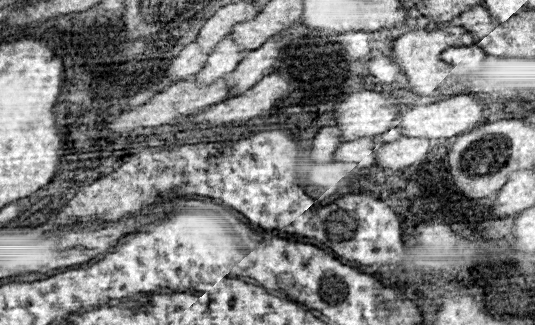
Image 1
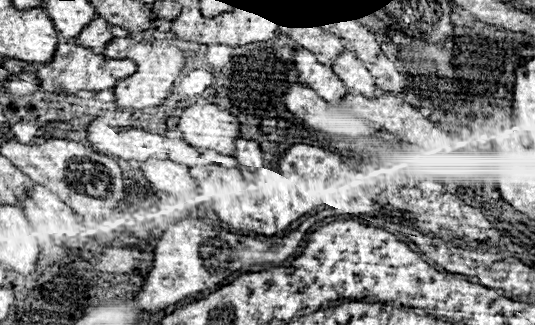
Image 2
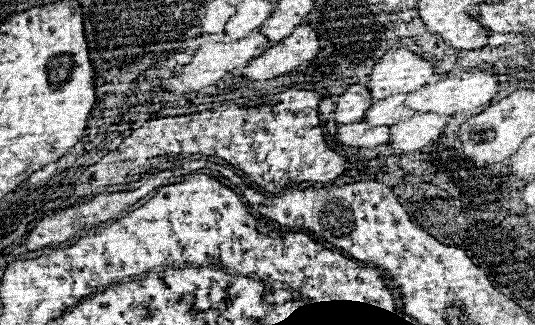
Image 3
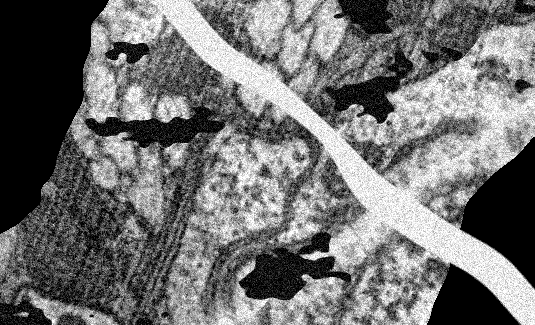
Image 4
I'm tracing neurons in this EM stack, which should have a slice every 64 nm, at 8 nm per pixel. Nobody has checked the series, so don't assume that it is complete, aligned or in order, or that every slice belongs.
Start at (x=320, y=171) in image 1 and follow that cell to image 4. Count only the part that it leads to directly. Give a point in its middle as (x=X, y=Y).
(x=300, y=85)

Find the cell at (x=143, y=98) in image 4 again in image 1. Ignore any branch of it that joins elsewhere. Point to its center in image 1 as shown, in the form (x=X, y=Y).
(x=252, y=68)

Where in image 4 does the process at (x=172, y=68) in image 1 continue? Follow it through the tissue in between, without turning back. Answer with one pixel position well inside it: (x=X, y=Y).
(x=105, y=174)

